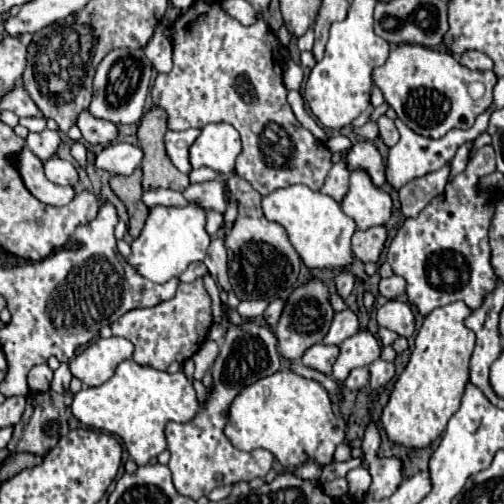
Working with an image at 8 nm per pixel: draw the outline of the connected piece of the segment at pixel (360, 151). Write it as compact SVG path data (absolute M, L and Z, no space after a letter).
M364 141L364 143L352 145L348 157L343 157L341 153L334 153L332 155L333 163L337 163L342 159L348 163L350 169L358 169L358 167L366 169L370 173L372 183L376 187L382 187L386 183L386 165L384 165L384 159L382 159L382 155L378 153L378 149L372 143Z

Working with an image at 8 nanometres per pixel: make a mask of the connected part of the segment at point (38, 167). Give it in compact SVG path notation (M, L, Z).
M24 147L20 153L12 155L12 161L20 173L20 179L22 183L26 185L26 189L42 203L46 205L54 205L54 207L60 207L60 205L66 205L72 201L74 197L74 189L72 187L60 187L56 183L50 183L46 177L44 177L44 171L42 171L42 161L28 149Z

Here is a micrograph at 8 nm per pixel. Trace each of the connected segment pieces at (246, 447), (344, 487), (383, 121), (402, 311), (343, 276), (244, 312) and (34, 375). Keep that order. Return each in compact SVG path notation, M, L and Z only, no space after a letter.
M278 371L246 387L246 391L242 391L238 399L234 399L228 413L226 437L240 451L254 451L258 447L268 449L284 465L284 469L296 469L308 461L316 463L318 467L326 467L334 461L336 447L346 441L346 421L334 415L328 391L318 381L304 379L292 371Z
M338 478L331 482L326 482L322 485L324 491L334 499L340 498L348 492L348 482L346 478Z
M382 115L382 117L378 119L378 127L380 127L380 137L382 137L382 141L384 141L388 147L394 147L394 145L398 143L398 139L400 139L394 121L388 119L386 115Z
M388 301L386 305L382 305L376 313L376 321L380 327L386 327L390 331L396 331L402 337L410 337L416 329L416 321L414 321L414 311L408 303L404 301Z
M342 271L342 273L336 277L336 291L338 291L338 295L340 295L344 301L348 299L352 287L354 287L354 277L352 277L352 273Z
M246 299L240 302L237 311L243 319L248 320L262 315L267 306L265 299Z
M46 363L30 369L30 373L28 373L28 387L30 387L32 393L50 391L50 383L52 383L52 369Z

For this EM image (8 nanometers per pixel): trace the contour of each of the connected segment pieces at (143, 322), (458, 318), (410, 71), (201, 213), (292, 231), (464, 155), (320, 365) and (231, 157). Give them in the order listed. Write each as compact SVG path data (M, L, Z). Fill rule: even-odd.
M198 277L192 283L180 283L176 295L168 301L162 301L154 307L132 309L124 313L118 321L112 323L112 333L124 337L134 345L134 361L152 365L154 369L168 369L172 361L184 363L190 359L200 345L206 341L212 325L212 301L210 295Z
M454 301L442 309L434 309L424 319L416 335L416 347L410 361L394 383L390 399L380 417L380 425L390 441L406 447L426 447L444 433L450 415L458 411L470 379L470 357L476 345L474 331L464 325L470 313L470 307Z
M402 43L390 51L390 57L386 59L386 63L382 67L372 71L372 81L382 91L386 103L396 111L398 119L402 123L406 123L414 133L430 137L430 139L442 139L452 129L470 129L474 125L476 117L492 105L492 89L494 89L498 77L494 75L494 71L470 71L468 67L460 65L450 53L436 51L436 49L430 49L424 45ZM472 83L484 85L482 97L474 99L468 93L468 85L472 85Z
M188 203L186 207L156 205L150 209L140 237L136 237L132 243L132 255L128 263L142 277L154 283L166 283L168 279L178 277L192 261L204 261L206 249L210 245L210 235L204 227L206 211L198 203Z
M294 185L262 197L262 209L268 221L280 223L288 231L292 247L308 269L344 269L352 263L354 253L350 239L356 231L356 223L342 213L332 197L312 191L306 185Z
M468 141L468 143L464 143L462 147L458 147L458 151L456 151L456 155L454 155L454 159L452 159L452 171L450 171L450 179L454 177L454 175L458 175L458 173L462 173L464 169L466 169L466 163L468 163L468 157L470 157L470 151L472 151L472 141Z
M318 343L318 345L312 345L304 357L302 357L302 363L310 369L316 369L320 373L326 373L330 375L332 373L332 365L334 361L338 359L340 355L340 349L336 345L324 345L324 343Z
M212 123L202 127L202 133L190 147L190 165L194 169L206 165L216 173L230 175L234 161L240 155L240 135L228 123Z

